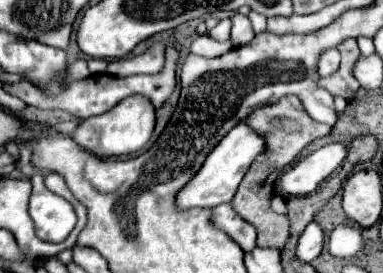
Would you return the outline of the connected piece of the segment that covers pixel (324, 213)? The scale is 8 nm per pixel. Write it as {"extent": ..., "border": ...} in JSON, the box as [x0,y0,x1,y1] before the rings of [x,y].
{"extent":[315,202,351,238],"border":[[[329,202],[329,204],[321,210],[321,214],[317,214],[315,220],[321,222],[321,226],[323,226],[323,230],[325,230],[325,238],[331,234],[331,230],[333,230],[335,226],[339,226],[339,224],[349,224],[349,222],[351,222],[351,220],[343,214],[343,208],[339,206],[339,202]]]}

